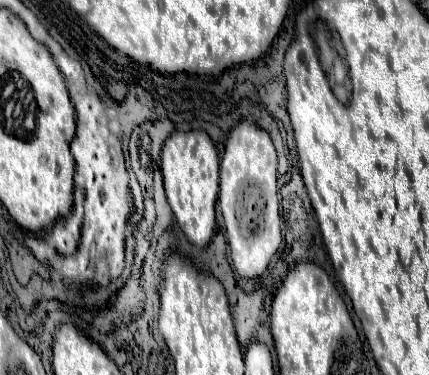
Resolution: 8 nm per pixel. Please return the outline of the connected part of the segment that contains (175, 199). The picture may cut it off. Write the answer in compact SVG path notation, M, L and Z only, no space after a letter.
M204 130L190 132L174 132L162 148L160 160L164 188L168 196L168 204L188 240L196 246L208 246L216 232L216 200L218 200L218 174L220 174L220 158L218 150Z

